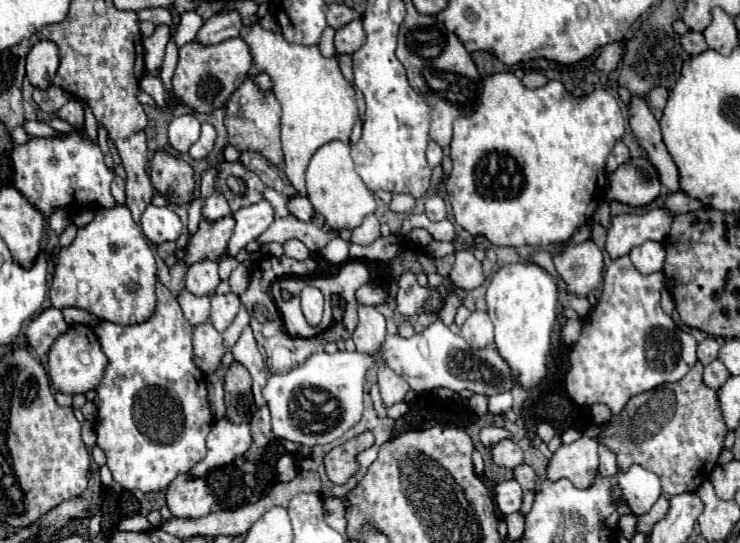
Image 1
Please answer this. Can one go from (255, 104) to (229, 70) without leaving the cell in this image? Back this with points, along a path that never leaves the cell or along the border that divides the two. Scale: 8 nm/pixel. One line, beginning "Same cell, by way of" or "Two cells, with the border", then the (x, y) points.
Two cells, with the border (225, 109), (228, 100), (232, 97), (232, 94), (234, 94), (234, 92), (236, 92), (236, 90), (238, 90), (238, 88), (249, 77), (252, 76)

